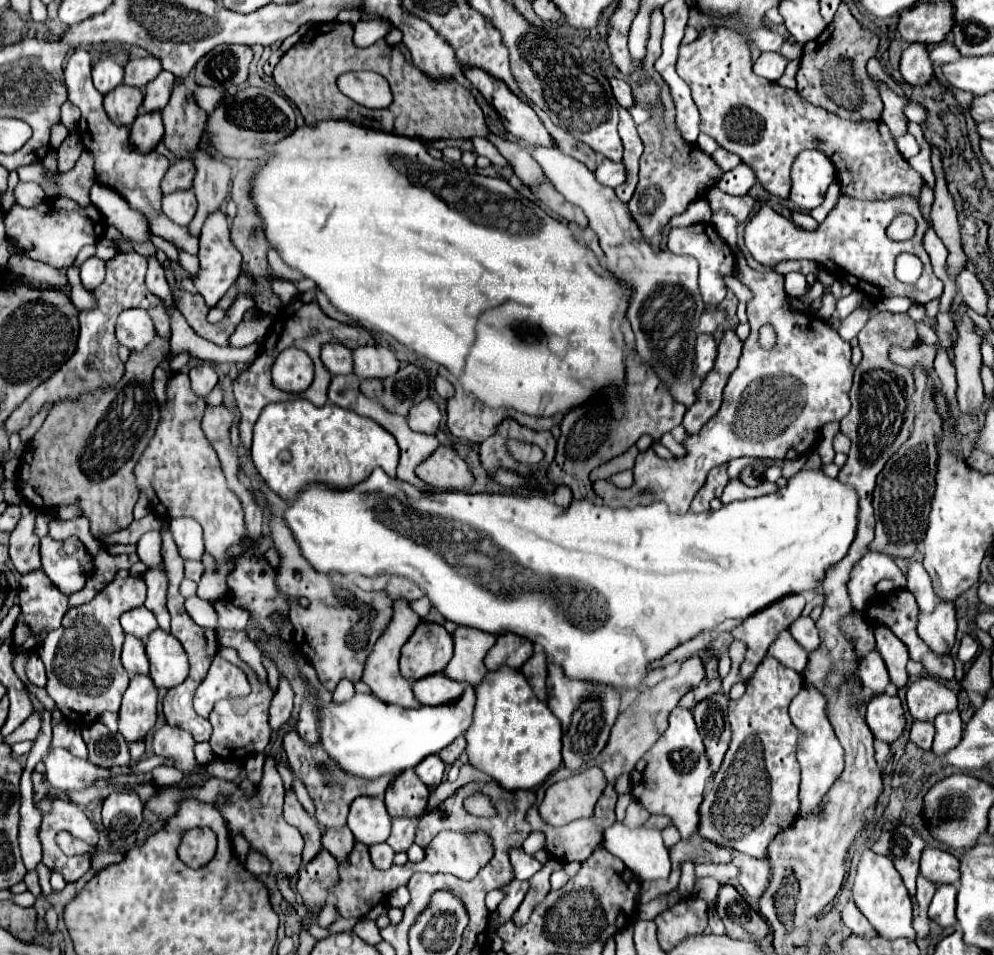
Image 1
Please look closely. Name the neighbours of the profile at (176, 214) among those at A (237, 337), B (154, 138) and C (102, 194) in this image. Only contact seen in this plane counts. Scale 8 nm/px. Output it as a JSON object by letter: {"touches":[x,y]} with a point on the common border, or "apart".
{"A":"apart","B":"apart","C":"apart"}

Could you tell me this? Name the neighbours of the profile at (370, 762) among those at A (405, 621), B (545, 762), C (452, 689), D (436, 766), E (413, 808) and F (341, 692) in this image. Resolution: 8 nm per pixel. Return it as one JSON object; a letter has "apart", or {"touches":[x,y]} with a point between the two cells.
{"A":{"touches":[393,703]},"B":{"touches":[473,710]},"C":{"touches":[447,703]},"D":{"touches":[424,758]},"E":{"touches":[403,771]},"F":{"touches":[343,700]}}

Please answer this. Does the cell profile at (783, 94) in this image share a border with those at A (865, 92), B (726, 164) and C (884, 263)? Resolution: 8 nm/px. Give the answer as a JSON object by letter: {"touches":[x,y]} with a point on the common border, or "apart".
{"A":{"touches":[832,111]},"B":{"touches":[732,153]},"C":{"touches":[878,199]}}

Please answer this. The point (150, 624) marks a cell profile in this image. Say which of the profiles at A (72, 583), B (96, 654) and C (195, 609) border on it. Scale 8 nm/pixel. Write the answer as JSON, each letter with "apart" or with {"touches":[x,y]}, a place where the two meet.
{"A":"apart","B":{"touches":[123,613]},"C":"apart"}

